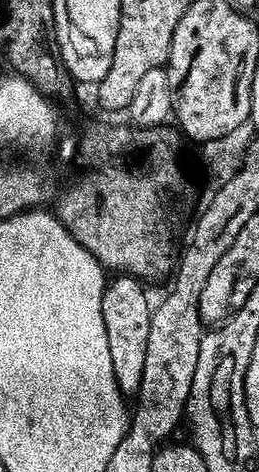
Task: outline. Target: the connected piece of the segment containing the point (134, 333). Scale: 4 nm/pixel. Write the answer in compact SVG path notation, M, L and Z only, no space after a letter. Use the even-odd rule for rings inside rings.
M119 273L114 277L108 278L106 280L105 286L103 288L103 296L101 297L101 317L105 321L105 333L109 337L109 357L113 361L113 377L117 377L117 385L120 391L123 392L124 396L131 397L138 392L139 386L141 385L141 377L145 373L145 345L149 345L149 321L151 320L151 312L153 310L152 300L147 300L147 295L143 292L143 287L138 278L130 273Z

